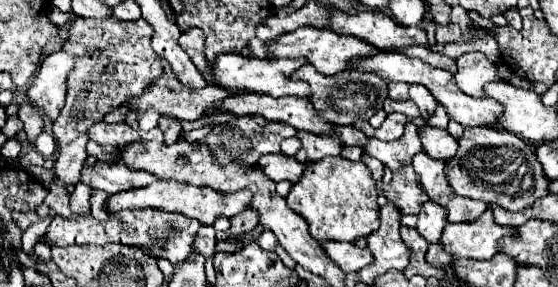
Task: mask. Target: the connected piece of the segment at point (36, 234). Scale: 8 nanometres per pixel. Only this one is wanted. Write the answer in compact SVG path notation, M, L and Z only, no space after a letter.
M52 209L49 211L49 218L43 221L39 221L29 226L22 235L22 248L24 252L29 256L34 246L38 242L38 238L46 233L46 230L53 219L56 216L56 212Z

